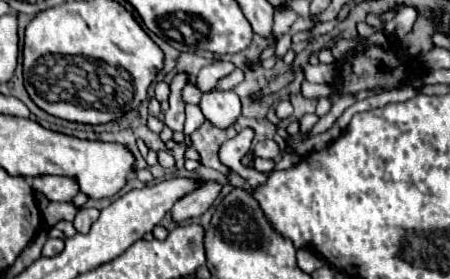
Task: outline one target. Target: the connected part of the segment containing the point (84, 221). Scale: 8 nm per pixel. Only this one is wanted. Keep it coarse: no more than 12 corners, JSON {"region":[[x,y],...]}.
{"region":[[79,208],[73,226],[87,234],[99,218],[95,208]]}

